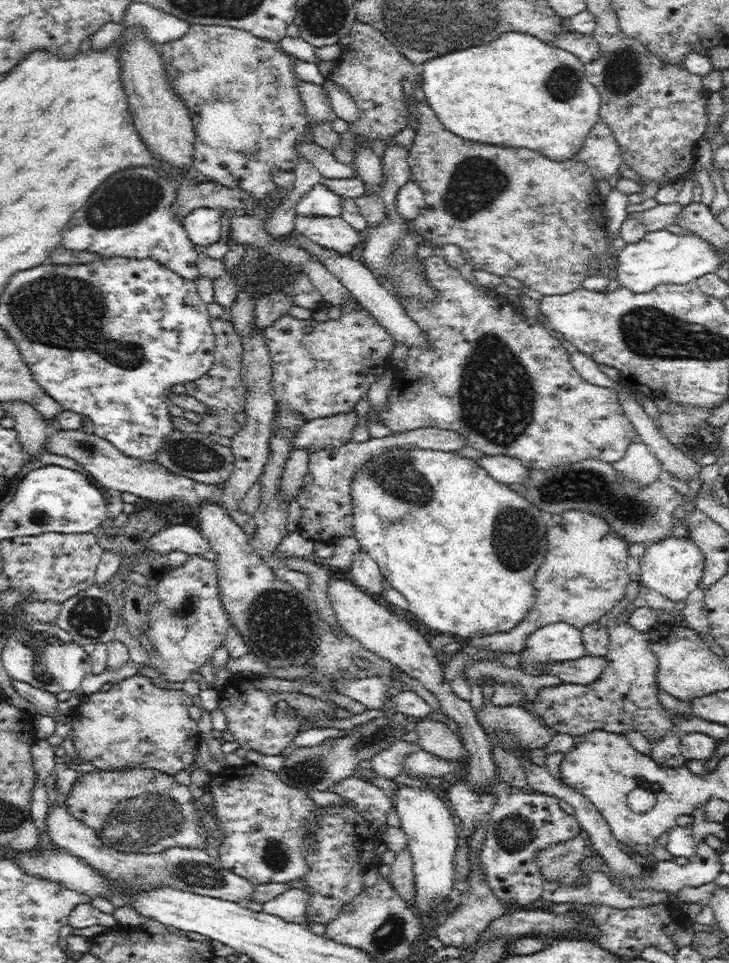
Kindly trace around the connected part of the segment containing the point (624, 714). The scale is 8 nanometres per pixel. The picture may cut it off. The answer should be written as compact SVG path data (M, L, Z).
M617 621L608 626L607 631L607 665L597 682L590 685L563 683L538 689L532 703L543 723L560 734L570 734L575 738L592 730L616 734L637 730L648 742L652 742L661 739L663 734L672 731L676 733L678 730L671 715L658 696L658 661L649 647L651 638L647 633L634 629L628 622Z

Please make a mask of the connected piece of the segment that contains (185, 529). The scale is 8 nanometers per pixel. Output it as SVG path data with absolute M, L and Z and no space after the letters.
M177 522L166 527L163 532L154 534L146 548L165 555L174 550L181 550L189 555L202 555L202 552L208 552L211 549L211 545L200 535L198 529Z

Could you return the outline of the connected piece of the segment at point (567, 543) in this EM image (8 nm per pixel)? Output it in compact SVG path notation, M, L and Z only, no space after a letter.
M562 524L547 528L547 551L535 574L536 598L526 618L506 632L473 638L470 644L498 652L522 653L526 639L535 630L555 622L567 622L580 629L598 622L626 596L630 576L626 572L630 544L614 532L598 541L572 538Z

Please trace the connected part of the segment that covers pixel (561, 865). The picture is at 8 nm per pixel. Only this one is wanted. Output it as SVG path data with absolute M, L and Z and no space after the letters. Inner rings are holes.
M582 829L573 839L551 844L537 852L536 864L548 881L562 882L568 887L589 884L587 871L580 870L580 861L585 856L596 856L588 833Z

